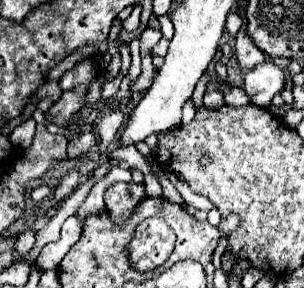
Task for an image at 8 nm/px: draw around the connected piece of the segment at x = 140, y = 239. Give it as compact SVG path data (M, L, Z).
M149 217L135 229L127 257L135 271L153 271L171 255L173 245L175 233L171 233L171 227L159 217Z

